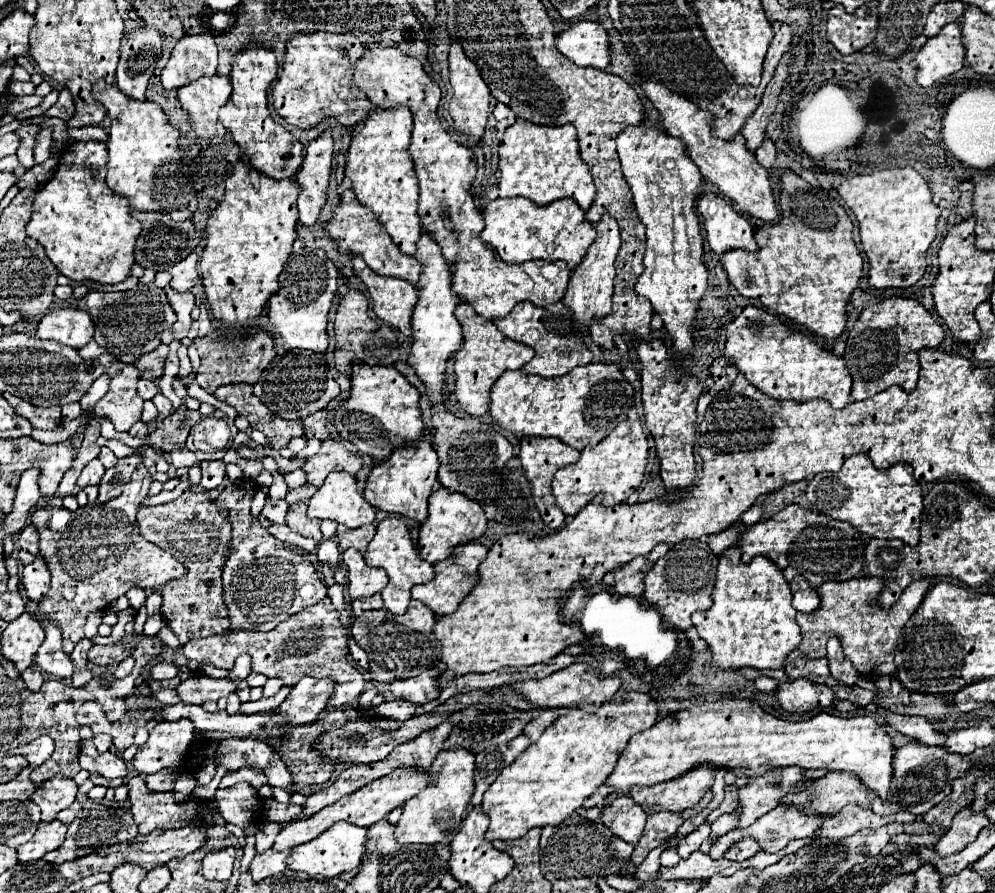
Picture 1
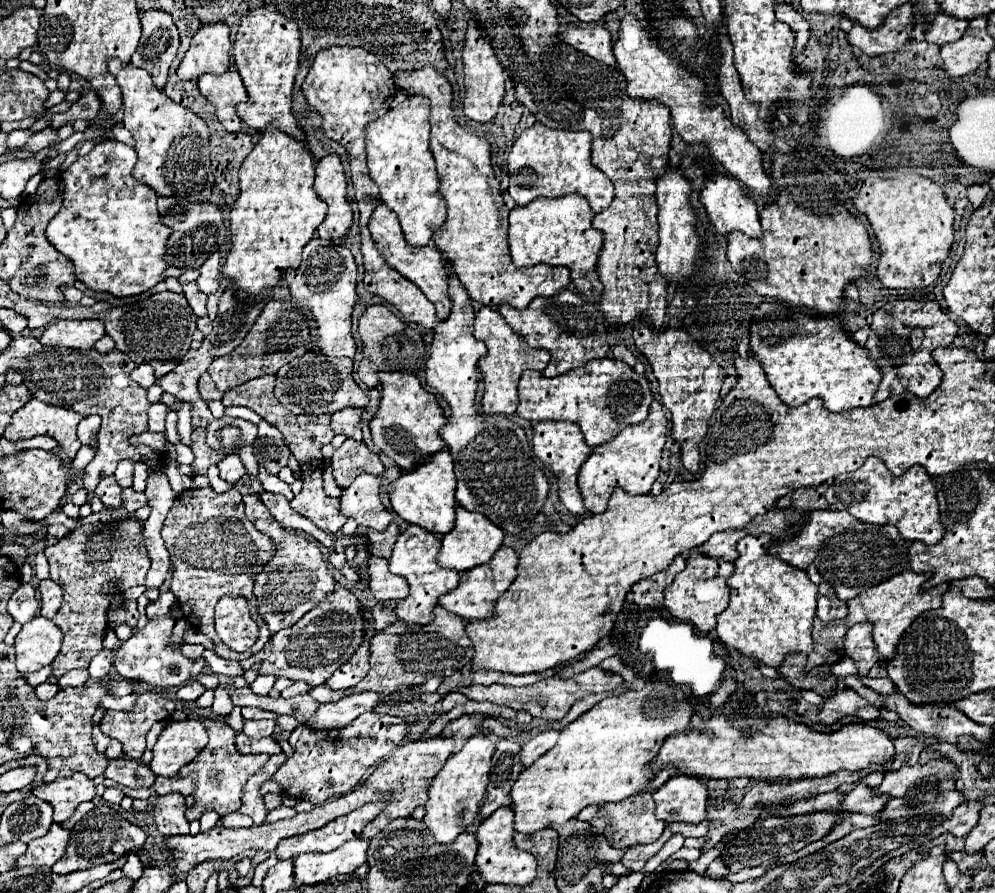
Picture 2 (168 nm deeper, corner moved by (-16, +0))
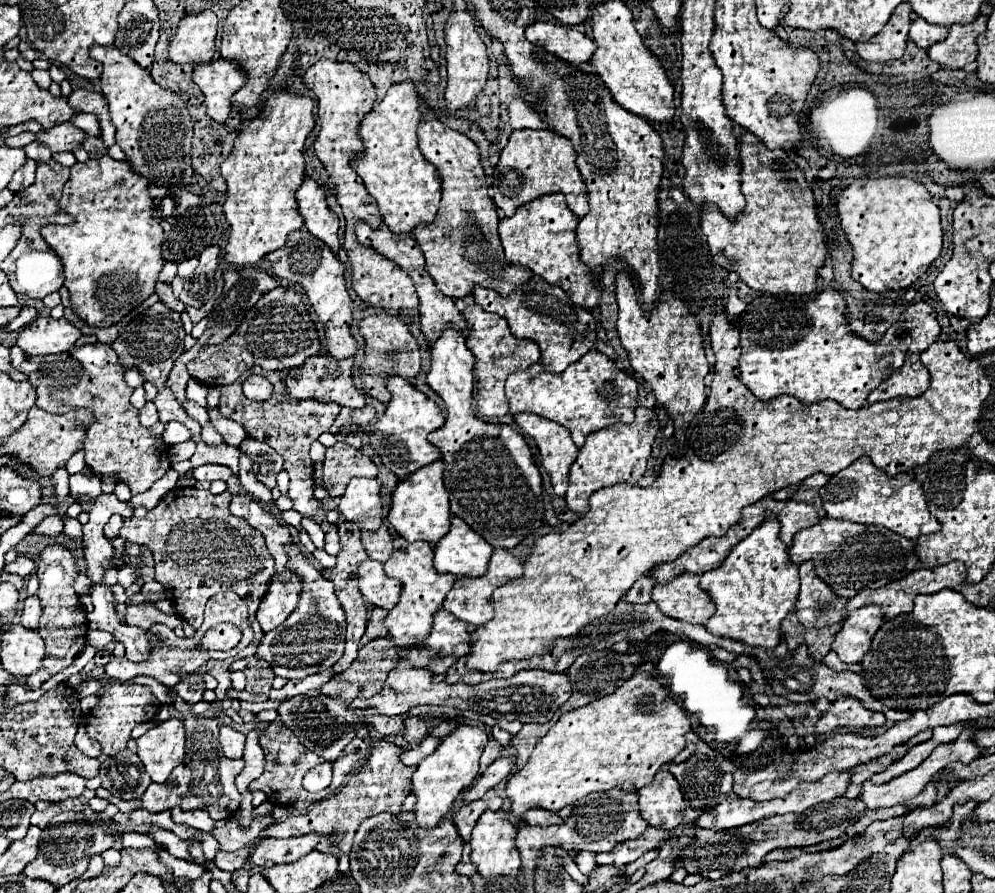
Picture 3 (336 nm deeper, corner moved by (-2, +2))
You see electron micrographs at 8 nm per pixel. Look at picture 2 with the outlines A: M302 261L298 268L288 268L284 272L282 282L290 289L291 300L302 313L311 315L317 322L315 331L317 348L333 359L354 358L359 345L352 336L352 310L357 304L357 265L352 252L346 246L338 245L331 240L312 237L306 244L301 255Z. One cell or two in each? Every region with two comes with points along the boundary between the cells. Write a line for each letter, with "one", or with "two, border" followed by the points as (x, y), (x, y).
A: one

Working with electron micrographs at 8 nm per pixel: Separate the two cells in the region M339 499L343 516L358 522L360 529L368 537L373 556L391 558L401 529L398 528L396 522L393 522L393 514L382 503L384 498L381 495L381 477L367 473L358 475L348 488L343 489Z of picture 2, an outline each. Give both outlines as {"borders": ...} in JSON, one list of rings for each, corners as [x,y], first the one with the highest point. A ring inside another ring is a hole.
{"borders":[[[[367,473],[358,475],[343,489],[339,499],[343,516],[353,518],[362,530],[383,532],[393,521],[393,514],[382,503],[381,477]]],[[[392,521],[390,527],[383,532],[373,529],[365,529],[363,532],[368,537],[373,556],[385,559],[391,558],[394,545],[396,545],[398,535],[401,532],[396,522]]]]}

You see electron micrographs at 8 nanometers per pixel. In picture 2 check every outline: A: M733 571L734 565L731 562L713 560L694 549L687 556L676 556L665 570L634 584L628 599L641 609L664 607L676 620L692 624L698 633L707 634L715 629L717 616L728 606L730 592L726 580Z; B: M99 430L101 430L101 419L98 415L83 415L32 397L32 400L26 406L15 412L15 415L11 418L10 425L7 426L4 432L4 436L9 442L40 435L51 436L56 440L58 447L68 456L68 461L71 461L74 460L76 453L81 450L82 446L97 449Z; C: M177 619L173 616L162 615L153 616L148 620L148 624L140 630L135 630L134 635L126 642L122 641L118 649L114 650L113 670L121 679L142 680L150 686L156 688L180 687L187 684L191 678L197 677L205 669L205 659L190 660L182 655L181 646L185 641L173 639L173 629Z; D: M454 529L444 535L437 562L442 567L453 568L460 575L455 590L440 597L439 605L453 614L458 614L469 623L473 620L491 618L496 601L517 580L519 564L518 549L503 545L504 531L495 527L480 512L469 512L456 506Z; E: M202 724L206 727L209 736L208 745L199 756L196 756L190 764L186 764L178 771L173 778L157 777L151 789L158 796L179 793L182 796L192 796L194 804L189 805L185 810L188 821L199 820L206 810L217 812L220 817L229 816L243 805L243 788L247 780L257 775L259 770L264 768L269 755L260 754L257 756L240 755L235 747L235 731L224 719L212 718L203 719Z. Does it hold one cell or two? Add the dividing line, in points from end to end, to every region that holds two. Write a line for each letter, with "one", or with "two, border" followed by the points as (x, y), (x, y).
A: two, border (686, 556), (685, 566), (663, 590), (663, 606)
B: two, border (85, 415), (77, 423), (76, 427), (76, 437), (82, 445)
C: one
D: two, border (502, 544), (486, 563), (476, 565), (459, 573)
E: one

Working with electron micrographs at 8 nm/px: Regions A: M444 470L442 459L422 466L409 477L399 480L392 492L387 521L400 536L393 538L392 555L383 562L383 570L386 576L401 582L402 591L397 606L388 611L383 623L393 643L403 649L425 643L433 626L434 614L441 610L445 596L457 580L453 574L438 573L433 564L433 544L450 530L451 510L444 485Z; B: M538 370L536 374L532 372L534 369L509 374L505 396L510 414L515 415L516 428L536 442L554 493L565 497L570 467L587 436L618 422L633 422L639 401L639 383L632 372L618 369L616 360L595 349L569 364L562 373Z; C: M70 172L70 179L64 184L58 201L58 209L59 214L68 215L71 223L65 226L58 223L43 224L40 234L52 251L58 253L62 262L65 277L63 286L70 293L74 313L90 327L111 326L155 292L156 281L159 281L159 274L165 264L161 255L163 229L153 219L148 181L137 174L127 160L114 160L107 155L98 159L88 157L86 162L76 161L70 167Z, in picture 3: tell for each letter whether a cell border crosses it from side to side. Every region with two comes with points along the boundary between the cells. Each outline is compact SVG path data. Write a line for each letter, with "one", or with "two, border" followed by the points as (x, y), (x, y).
A: two, border (400, 536), (409, 541), (424, 540), (432, 544)
B: two, border (514, 414), (518, 412), (533, 412), (556, 421), (568, 430), (573, 443), (578, 449)
C: one

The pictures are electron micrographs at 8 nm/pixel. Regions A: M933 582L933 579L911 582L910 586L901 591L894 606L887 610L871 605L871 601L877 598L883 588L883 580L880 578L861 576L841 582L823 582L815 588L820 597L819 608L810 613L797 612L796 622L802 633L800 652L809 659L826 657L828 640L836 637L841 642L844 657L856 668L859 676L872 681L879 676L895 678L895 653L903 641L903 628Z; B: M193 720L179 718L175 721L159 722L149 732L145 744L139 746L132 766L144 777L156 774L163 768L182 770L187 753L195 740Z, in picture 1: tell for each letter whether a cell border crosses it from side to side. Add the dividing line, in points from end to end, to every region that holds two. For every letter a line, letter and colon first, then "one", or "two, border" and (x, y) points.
A: one
B: one

